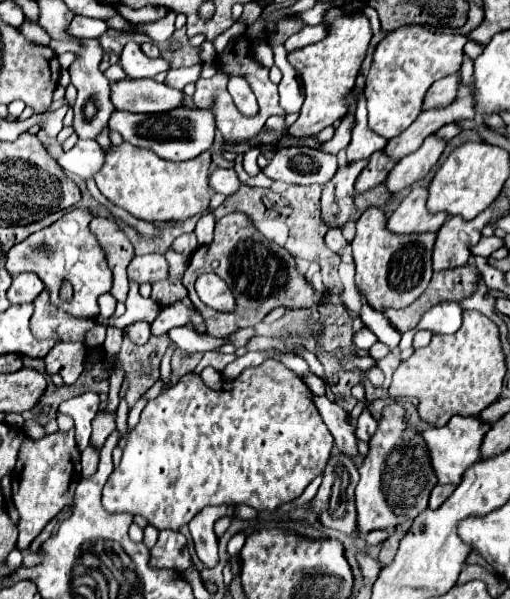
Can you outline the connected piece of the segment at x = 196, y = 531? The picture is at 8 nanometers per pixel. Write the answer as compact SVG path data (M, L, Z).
M221 505L221 507L209 507L209 509L201 509L201 513L197 513L191 523L189 523L189 531L195 543L195 551L197 557L203 561L205 567L215 567L217 565L217 537L213 531L213 523L223 517L223 515L233 515L235 507L231 505Z

